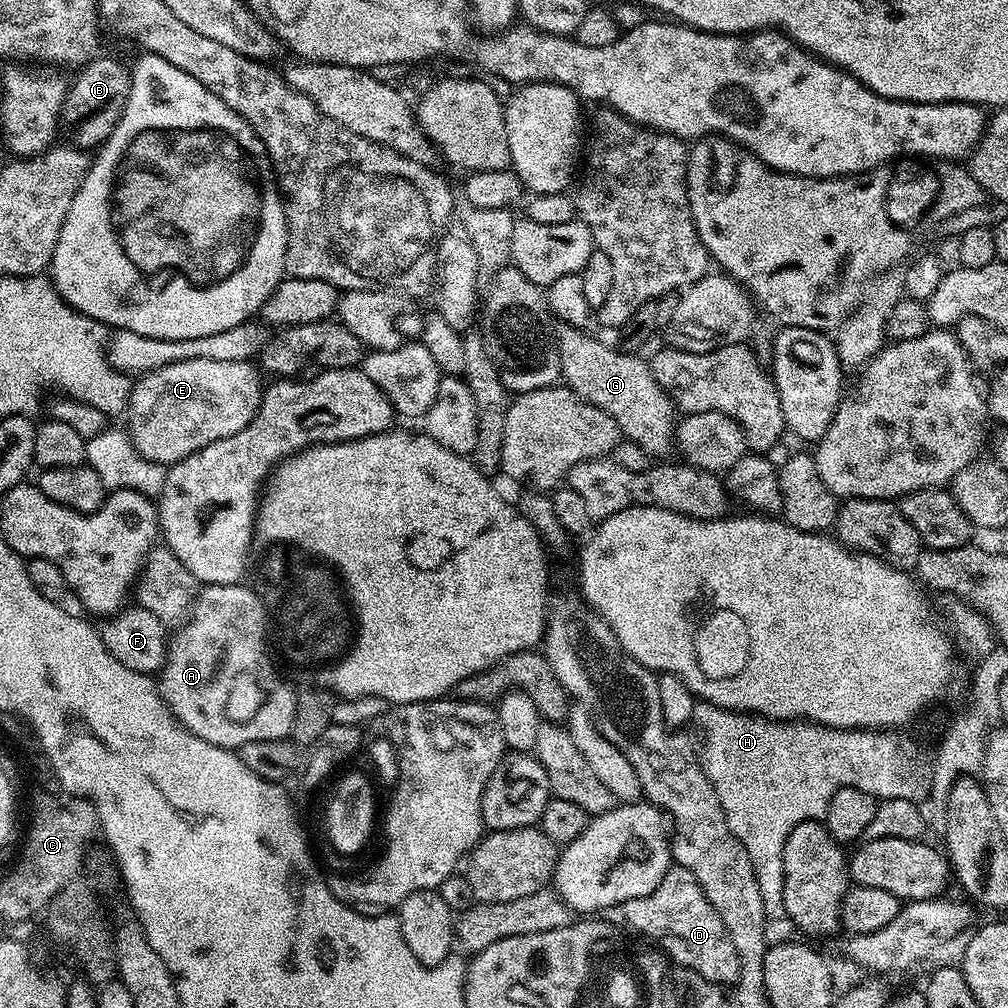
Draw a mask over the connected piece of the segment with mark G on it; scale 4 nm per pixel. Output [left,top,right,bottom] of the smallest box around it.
[554,323,678,458]

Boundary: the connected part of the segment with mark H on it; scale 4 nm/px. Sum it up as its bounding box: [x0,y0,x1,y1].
[698,702,906,921]

